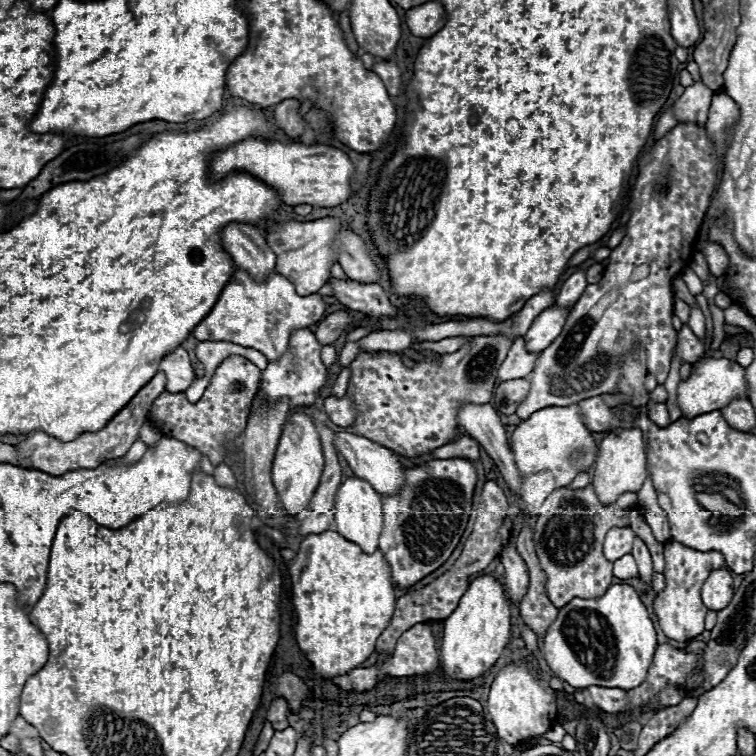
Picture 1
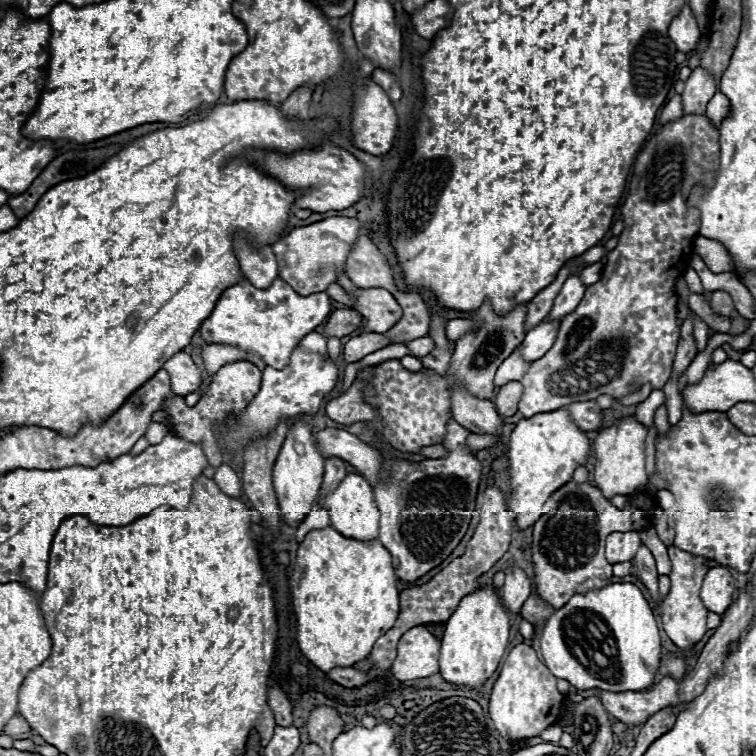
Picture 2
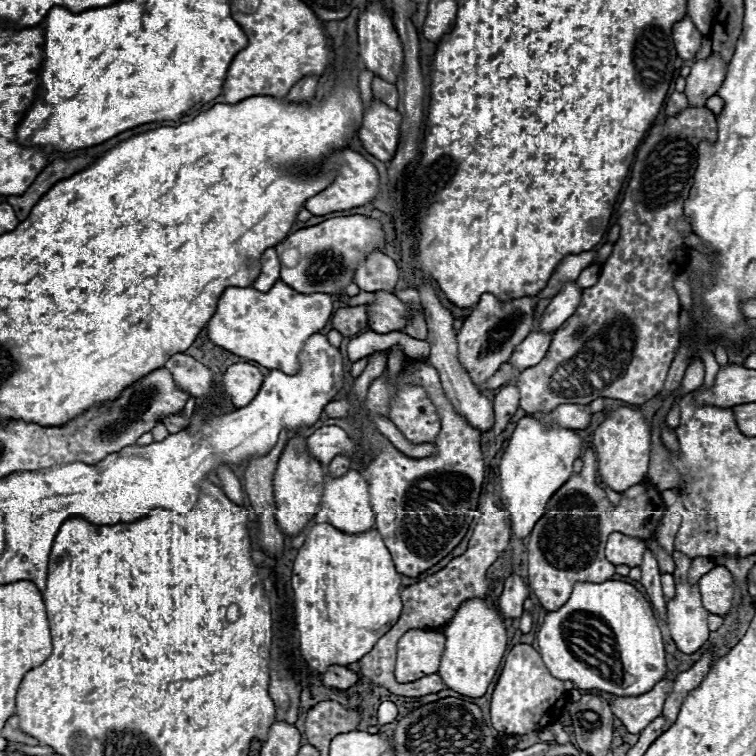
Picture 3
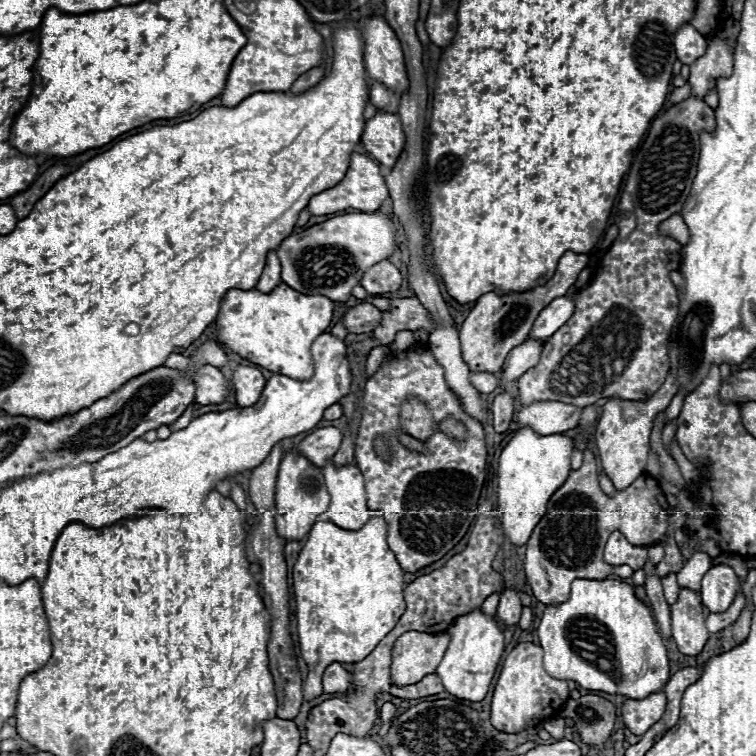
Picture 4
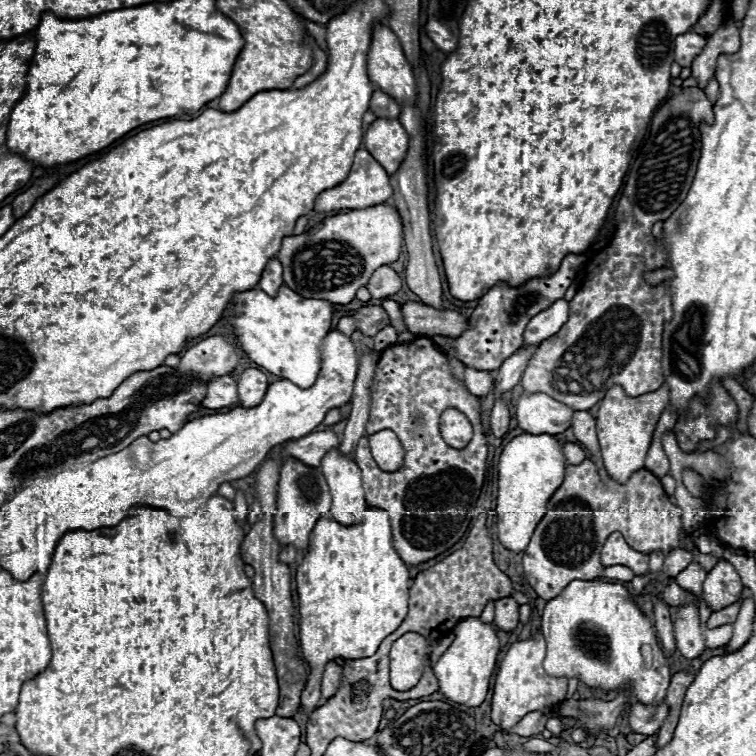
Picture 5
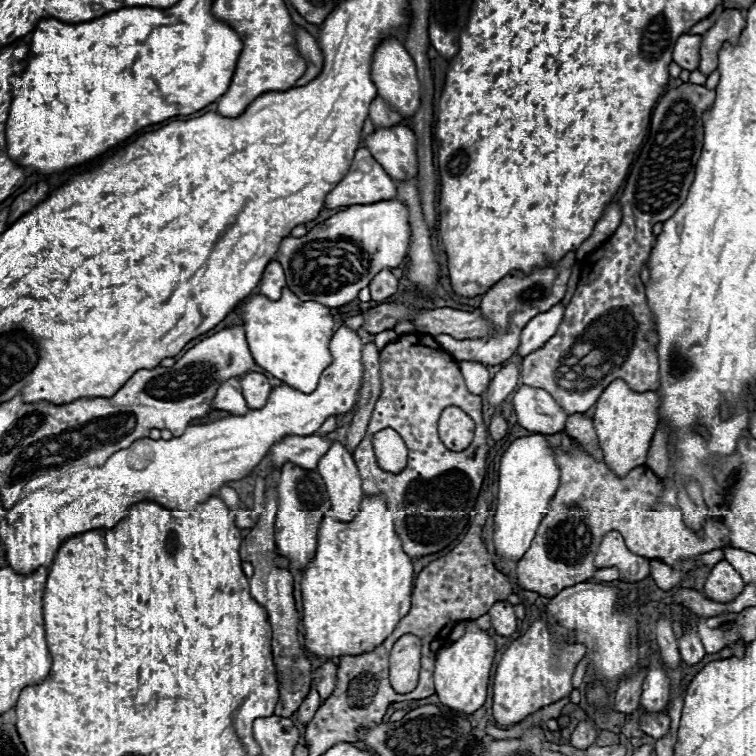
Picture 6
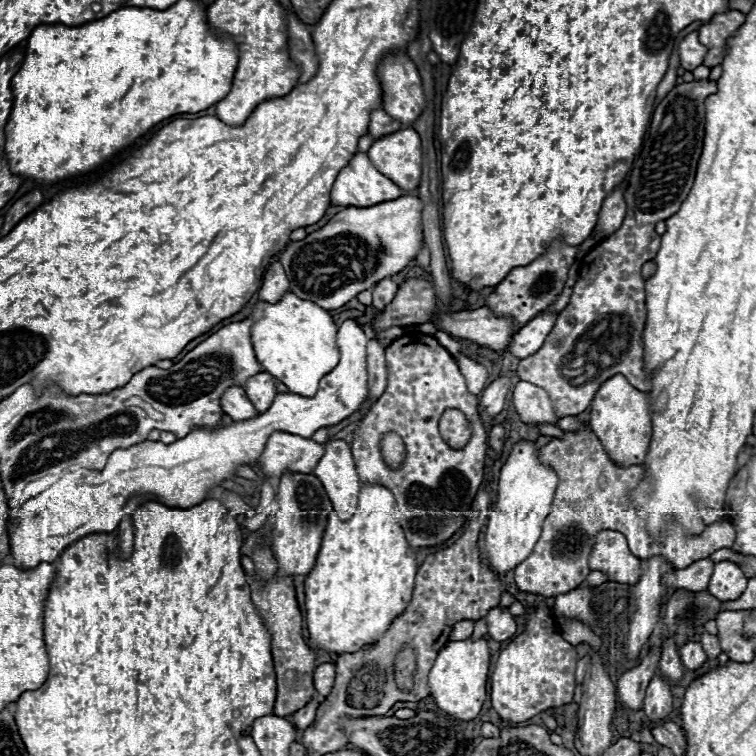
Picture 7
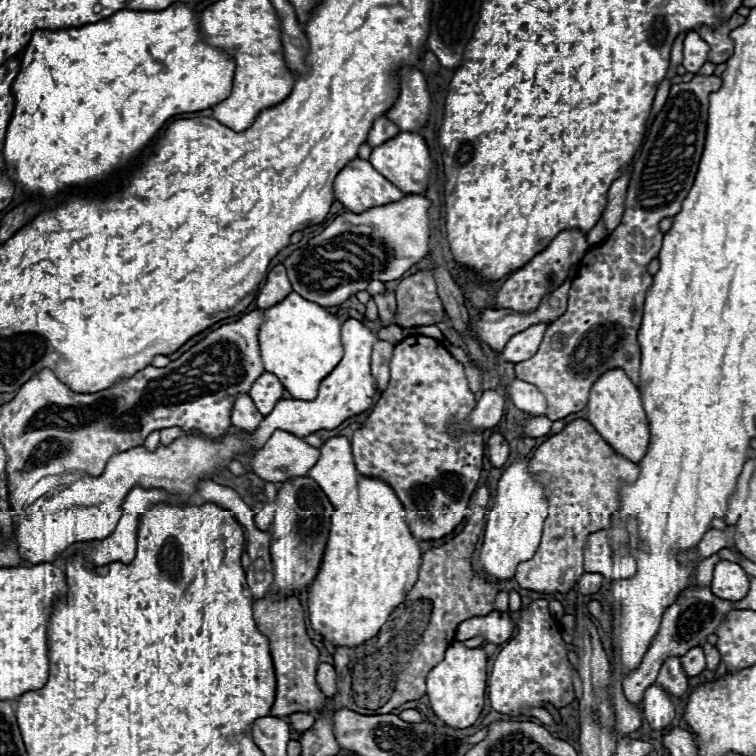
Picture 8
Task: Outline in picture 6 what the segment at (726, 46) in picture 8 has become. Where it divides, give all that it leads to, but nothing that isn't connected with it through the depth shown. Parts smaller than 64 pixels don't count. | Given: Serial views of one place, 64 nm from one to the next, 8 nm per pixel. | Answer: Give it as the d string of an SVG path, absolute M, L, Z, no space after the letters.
M724 10L718 22L702 36L698 70L710 76L718 66L718 52L724 42L736 44L744 28L744 16L738 10Z

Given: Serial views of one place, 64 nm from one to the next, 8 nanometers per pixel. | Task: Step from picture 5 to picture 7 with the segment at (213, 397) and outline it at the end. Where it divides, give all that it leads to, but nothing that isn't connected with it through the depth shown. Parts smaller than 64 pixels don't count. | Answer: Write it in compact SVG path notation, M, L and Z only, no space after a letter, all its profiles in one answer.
M230 386L222 398L220 398L220 404L222 404L222 410L236 422L240 420L250 420L254 418L258 412L254 410L252 402L248 400L248 396L244 394L244 388L242 386Z

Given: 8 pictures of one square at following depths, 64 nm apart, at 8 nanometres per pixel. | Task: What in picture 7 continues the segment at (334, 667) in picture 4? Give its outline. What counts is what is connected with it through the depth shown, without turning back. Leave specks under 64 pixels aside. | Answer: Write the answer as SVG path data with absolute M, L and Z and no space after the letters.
M320 664L314 672L314 688L320 696L328 696L332 686L334 686L334 676L336 676L336 668L334 664Z

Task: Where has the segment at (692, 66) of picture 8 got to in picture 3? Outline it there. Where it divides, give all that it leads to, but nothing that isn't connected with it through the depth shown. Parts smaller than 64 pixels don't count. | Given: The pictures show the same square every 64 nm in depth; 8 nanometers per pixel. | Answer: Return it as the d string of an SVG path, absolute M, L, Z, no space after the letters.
M684 16L680 22L676 22L672 26L672 38L674 38L674 46L678 50L678 56L686 62L690 62L702 42L702 34L696 30L696 26L692 24L692 20L688 16Z

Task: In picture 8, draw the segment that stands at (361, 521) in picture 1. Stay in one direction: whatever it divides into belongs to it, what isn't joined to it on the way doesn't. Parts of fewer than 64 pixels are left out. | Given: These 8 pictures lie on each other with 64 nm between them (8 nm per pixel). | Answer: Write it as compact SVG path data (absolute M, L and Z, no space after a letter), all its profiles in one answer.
M328 438L320 446L320 458L308 472L314 478L334 508L352 506L358 500L358 470L354 466L348 438Z

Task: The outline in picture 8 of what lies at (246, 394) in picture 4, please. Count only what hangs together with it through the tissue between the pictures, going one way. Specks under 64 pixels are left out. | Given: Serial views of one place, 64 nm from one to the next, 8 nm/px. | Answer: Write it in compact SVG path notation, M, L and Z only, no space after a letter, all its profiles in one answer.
M264 372L262 376L256 378L256 382L252 384L250 388L250 398L254 400L256 408L262 412L262 414L268 414L272 410L272 406L282 398L282 382L270 374L270 372Z

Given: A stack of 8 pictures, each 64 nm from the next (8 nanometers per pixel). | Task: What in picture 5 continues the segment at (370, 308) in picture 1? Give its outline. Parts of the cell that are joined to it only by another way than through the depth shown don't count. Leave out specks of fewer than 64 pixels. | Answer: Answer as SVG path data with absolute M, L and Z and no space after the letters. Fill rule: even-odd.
M414 300L402 302L400 310L402 310L404 326L416 336L432 338L436 334L448 334L458 338L468 326L468 318L462 318L458 312L434 310ZM388 324L384 330L380 330L376 336L374 336L374 348L376 350L384 350L388 346L396 344L396 330L392 324Z

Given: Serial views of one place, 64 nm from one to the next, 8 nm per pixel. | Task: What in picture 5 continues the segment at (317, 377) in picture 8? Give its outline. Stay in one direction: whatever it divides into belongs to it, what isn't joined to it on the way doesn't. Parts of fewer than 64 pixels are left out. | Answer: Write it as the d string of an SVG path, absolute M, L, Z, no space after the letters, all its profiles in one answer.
M282 284L276 296L268 296L262 290L234 294L222 316L228 320L228 330L232 332L236 344L252 362L300 388L314 384L320 370L318 346L330 332L332 324L332 304L328 300L302 298Z

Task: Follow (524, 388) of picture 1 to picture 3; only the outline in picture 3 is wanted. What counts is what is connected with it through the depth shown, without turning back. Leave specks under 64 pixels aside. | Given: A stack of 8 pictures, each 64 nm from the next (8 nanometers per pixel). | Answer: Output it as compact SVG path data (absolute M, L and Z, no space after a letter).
M504 386L500 388L500 392L494 398L494 414L496 414L496 424L492 430L498 428L498 434L506 428L506 424L510 422L512 414L518 410L518 400L520 400L520 392L518 386Z

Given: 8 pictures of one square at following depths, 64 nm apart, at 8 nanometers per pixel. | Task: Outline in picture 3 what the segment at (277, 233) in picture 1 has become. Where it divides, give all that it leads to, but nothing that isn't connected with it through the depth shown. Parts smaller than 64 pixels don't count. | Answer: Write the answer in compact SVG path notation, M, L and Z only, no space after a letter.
M338 216L338 218L324 220L316 226L296 230L274 248L280 258L284 250L290 248L296 248L300 256L298 264L292 268L282 264L280 270L282 282L292 286L300 294L314 294L314 292L334 294L336 290L344 290L344 286L352 282L354 268L364 258L364 254L368 250L380 250L382 246L384 246L384 230L378 220L364 218L364 216Z

